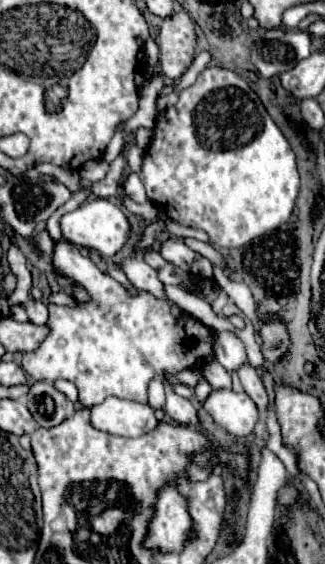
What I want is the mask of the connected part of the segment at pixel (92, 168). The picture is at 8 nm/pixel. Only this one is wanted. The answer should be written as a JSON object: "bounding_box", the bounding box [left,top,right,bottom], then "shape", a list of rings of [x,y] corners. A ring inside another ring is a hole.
{"bounding_box":[79,160,109,182],"shape":[[[91,160],[91,162],[87,162],[87,164],[79,170],[79,176],[89,178],[91,182],[97,182],[97,180],[105,178],[107,170],[109,170],[109,164],[107,164],[105,160]]]}

